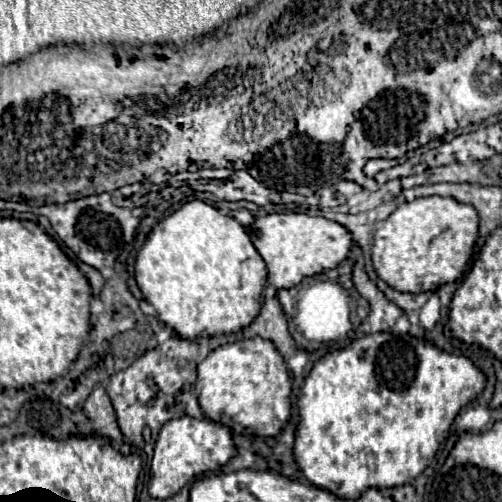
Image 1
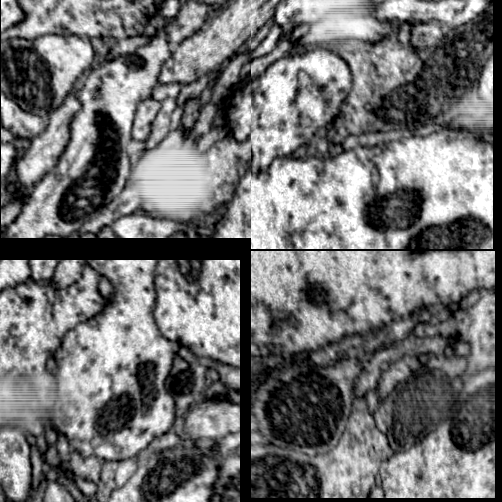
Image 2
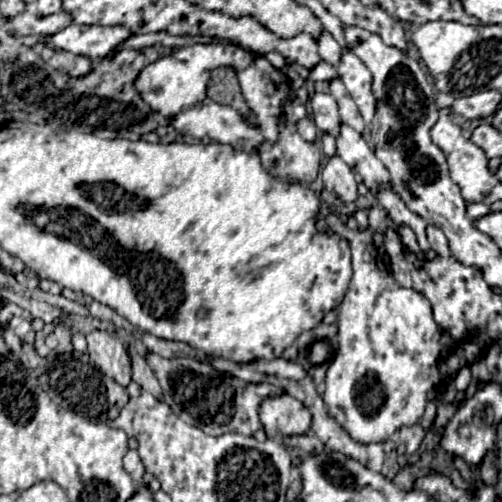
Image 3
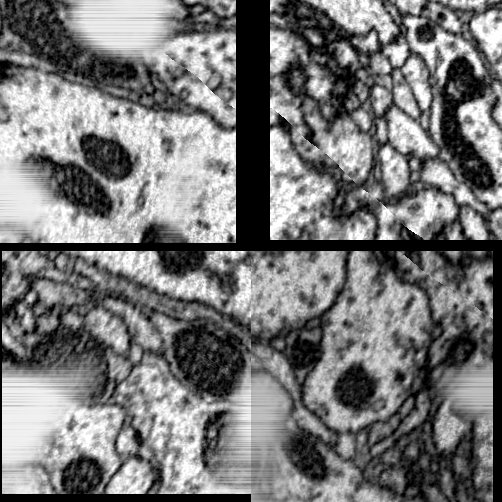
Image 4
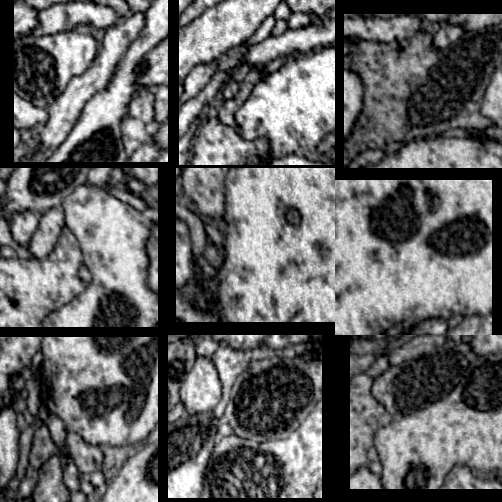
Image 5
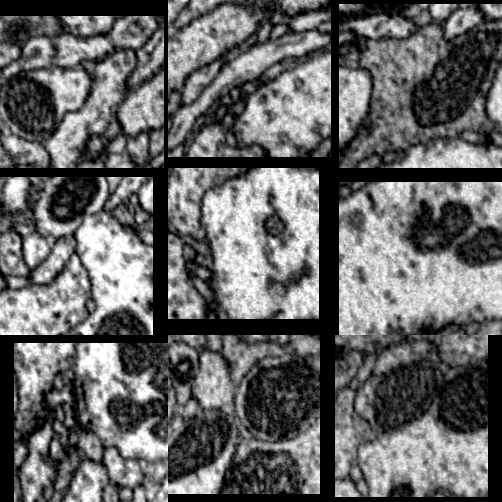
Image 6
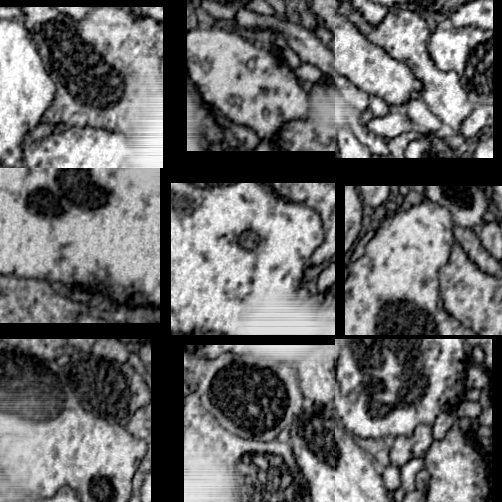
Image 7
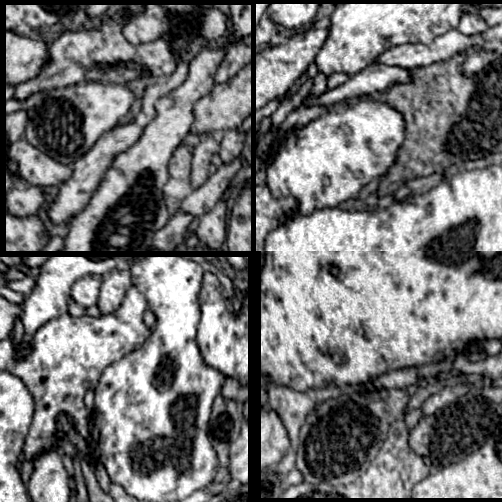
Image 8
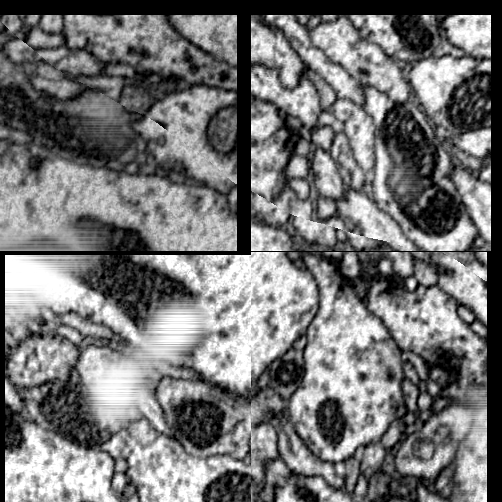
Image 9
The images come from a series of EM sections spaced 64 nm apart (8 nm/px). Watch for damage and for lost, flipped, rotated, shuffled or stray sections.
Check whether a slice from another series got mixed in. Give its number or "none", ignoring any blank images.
1

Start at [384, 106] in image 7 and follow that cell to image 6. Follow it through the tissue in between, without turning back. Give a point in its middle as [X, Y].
[138, 148]

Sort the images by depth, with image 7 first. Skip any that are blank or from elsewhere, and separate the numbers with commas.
7, 6, 5, 8, 2, 4, 3, 9

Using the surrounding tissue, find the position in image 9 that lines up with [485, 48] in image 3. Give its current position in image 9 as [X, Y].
[479, 83]

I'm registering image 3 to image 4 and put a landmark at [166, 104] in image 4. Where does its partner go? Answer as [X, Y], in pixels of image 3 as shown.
[170, 140]

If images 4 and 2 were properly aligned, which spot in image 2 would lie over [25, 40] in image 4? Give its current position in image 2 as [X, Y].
[457, 101]

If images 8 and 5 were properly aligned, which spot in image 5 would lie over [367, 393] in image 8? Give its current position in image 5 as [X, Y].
[301, 358]

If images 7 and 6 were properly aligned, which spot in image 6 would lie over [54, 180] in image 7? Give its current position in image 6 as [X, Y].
[476, 222]

